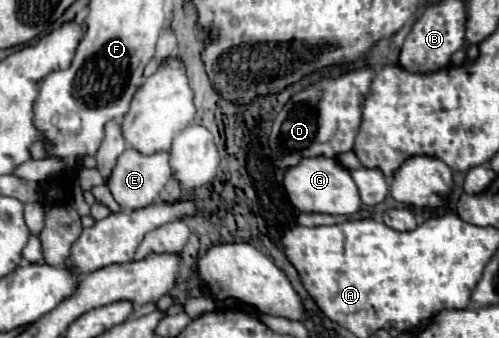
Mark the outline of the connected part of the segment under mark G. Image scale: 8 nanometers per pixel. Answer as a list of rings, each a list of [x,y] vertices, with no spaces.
[[[305,158],[297,166],[285,172],[283,186],[291,204],[301,212],[321,212],[321,214],[355,214],[361,210],[361,198],[351,172],[341,166],[337,158]]]

